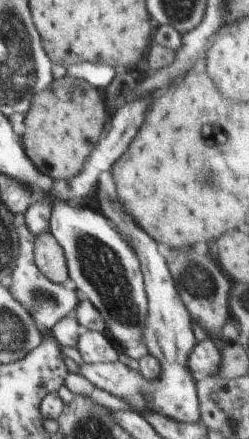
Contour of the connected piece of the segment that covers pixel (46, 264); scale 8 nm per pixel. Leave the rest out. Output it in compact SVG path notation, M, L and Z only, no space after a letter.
M50 232L36 236L33 255L36 267L49 281L62 285L69 284L69 272L63 248Z

